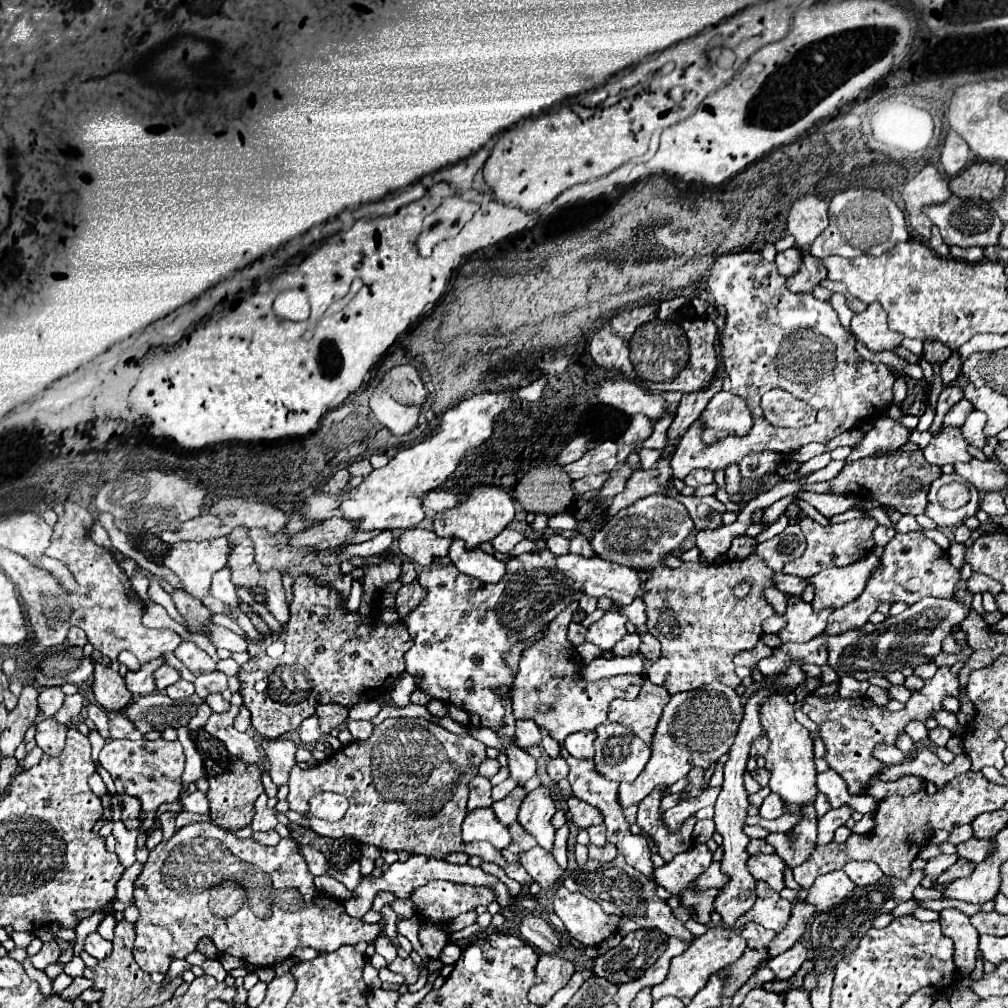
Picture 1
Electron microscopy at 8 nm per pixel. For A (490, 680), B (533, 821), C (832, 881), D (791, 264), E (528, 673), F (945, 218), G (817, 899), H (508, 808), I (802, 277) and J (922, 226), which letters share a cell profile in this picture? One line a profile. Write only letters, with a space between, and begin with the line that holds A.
A
B
C G
D
E
F
H
I
J

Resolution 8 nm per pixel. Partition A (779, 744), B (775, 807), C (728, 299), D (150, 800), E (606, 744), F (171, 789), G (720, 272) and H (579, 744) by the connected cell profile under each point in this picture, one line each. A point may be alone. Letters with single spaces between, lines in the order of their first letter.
A
B
C G
D F
E
H

